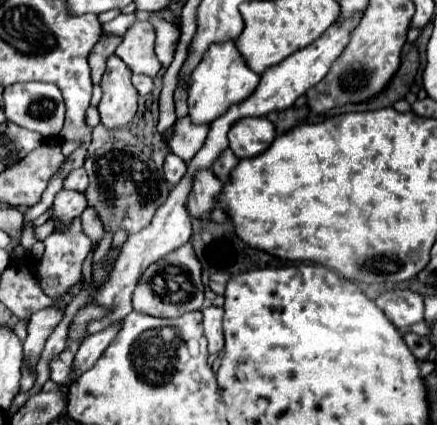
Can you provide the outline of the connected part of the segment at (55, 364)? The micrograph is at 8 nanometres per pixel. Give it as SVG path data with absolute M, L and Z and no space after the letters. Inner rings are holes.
M65 349L61 353L57 353L51 361L49 361L49 379L63 385L71 373L71 361L73 361L73 351Z

